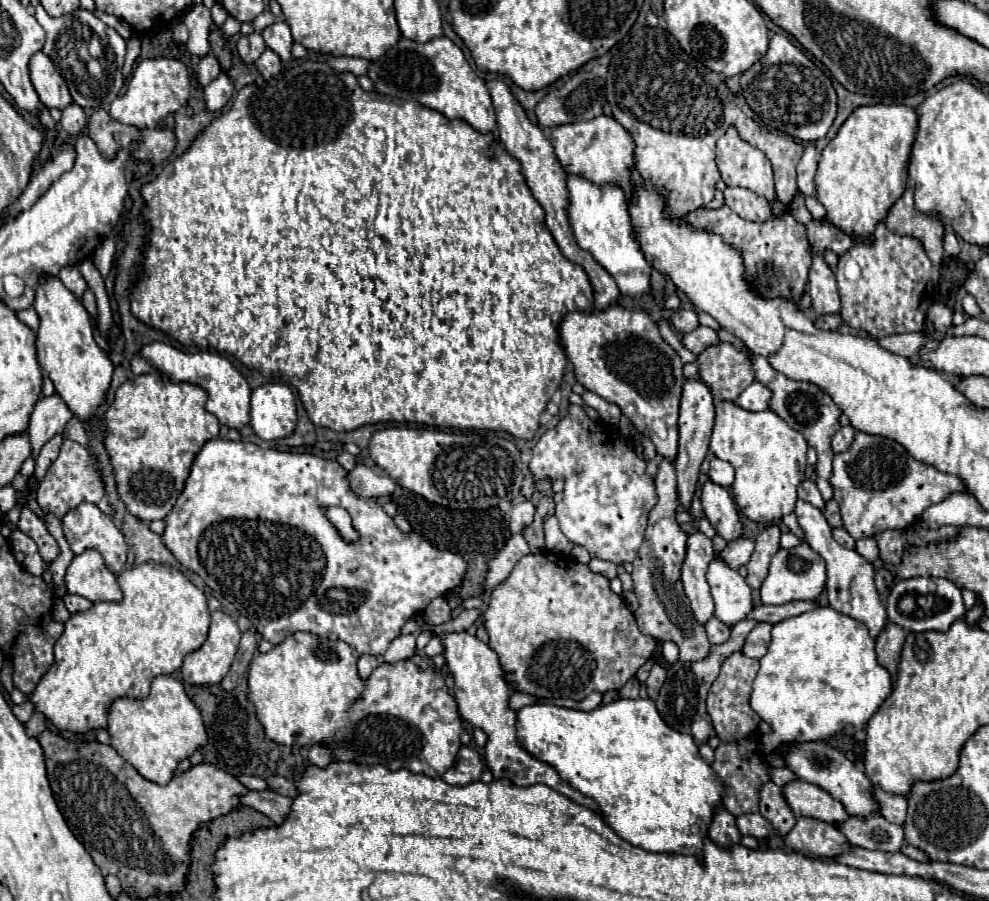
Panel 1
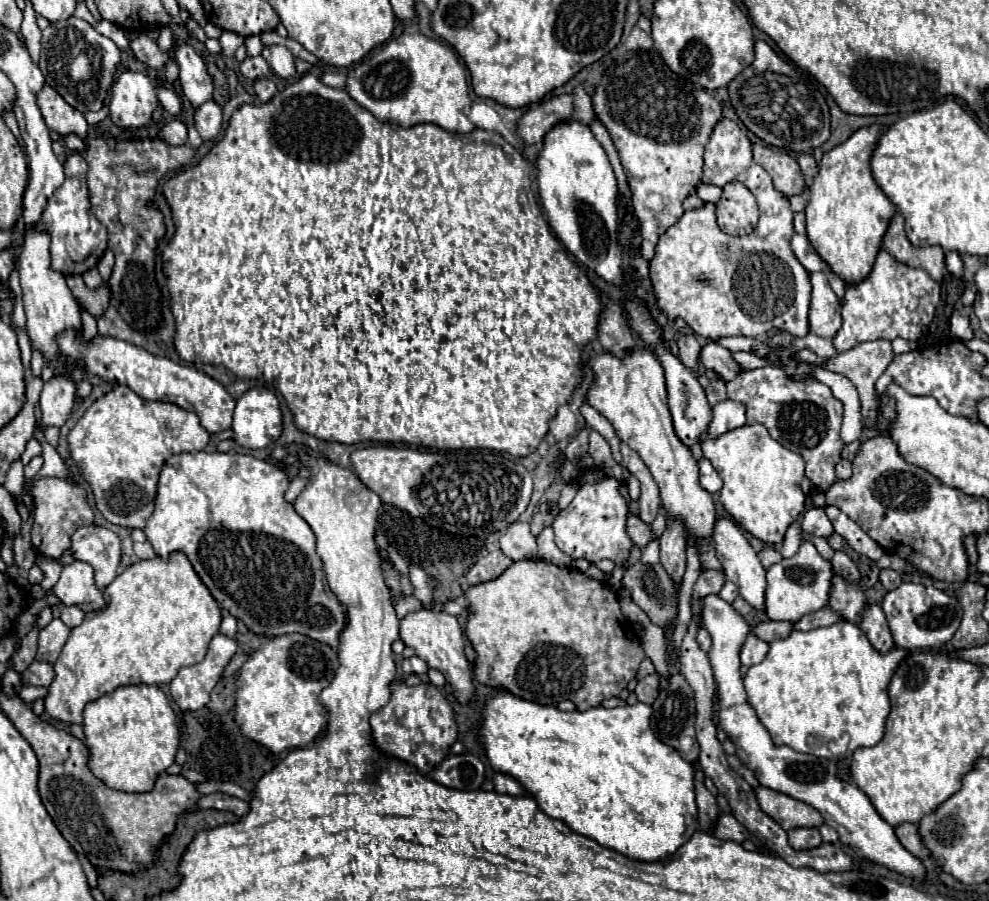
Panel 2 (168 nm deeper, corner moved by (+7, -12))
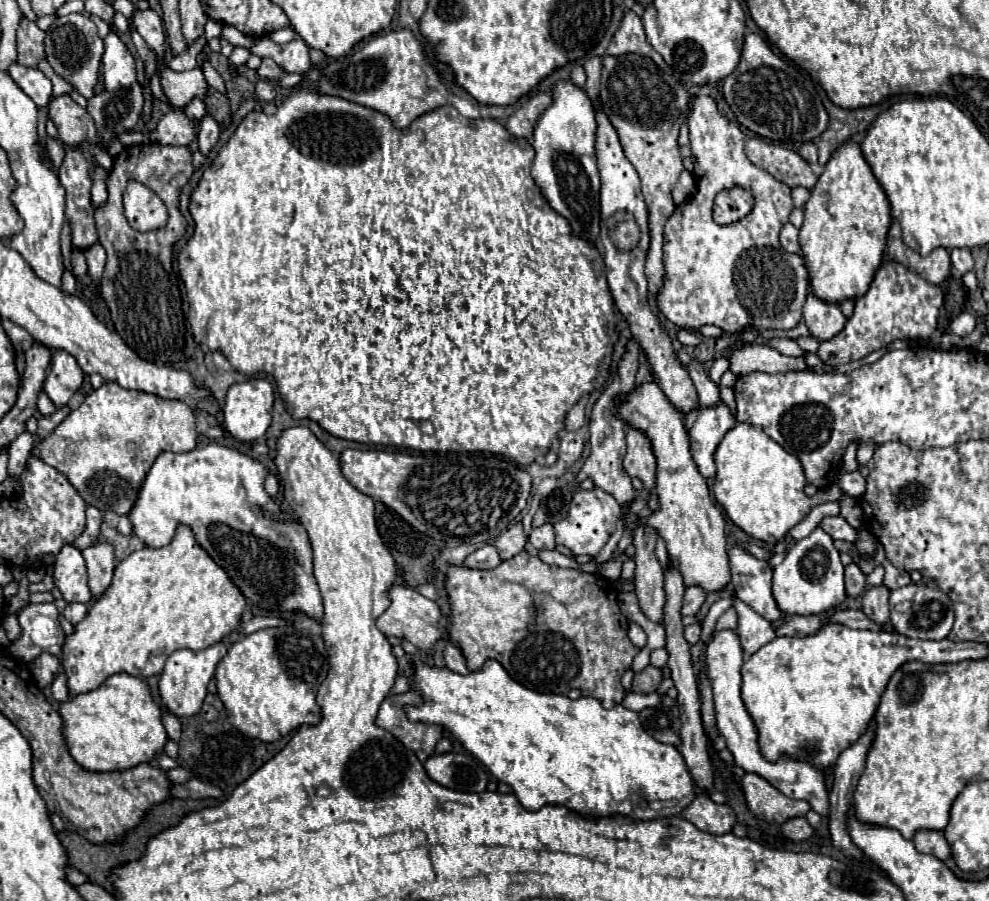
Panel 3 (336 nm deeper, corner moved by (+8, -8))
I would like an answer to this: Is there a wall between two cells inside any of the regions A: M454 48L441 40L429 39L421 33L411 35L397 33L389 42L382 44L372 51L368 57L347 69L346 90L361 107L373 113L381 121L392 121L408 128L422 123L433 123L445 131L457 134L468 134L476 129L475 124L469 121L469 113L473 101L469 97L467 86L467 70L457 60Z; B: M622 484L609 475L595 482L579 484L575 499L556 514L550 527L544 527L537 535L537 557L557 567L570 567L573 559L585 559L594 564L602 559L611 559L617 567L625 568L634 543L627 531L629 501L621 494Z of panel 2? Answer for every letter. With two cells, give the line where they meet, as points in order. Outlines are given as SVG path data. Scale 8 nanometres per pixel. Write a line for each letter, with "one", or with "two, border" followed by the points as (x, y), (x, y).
A: one
B: two, border (550, 525), (553, 531), (554, 542), (572, 559)

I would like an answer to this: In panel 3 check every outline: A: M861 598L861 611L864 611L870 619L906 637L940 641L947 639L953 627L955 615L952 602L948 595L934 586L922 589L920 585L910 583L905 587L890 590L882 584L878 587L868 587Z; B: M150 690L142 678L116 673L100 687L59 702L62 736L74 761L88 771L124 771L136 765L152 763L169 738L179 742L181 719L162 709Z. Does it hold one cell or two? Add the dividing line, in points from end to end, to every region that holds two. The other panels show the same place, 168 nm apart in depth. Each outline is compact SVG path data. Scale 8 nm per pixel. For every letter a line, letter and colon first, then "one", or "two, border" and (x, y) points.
A: two, border (891, 590), (888, 598), (888, 617), (892, 628)
B: two, border (161, 708), (161, 722), (169, 737)

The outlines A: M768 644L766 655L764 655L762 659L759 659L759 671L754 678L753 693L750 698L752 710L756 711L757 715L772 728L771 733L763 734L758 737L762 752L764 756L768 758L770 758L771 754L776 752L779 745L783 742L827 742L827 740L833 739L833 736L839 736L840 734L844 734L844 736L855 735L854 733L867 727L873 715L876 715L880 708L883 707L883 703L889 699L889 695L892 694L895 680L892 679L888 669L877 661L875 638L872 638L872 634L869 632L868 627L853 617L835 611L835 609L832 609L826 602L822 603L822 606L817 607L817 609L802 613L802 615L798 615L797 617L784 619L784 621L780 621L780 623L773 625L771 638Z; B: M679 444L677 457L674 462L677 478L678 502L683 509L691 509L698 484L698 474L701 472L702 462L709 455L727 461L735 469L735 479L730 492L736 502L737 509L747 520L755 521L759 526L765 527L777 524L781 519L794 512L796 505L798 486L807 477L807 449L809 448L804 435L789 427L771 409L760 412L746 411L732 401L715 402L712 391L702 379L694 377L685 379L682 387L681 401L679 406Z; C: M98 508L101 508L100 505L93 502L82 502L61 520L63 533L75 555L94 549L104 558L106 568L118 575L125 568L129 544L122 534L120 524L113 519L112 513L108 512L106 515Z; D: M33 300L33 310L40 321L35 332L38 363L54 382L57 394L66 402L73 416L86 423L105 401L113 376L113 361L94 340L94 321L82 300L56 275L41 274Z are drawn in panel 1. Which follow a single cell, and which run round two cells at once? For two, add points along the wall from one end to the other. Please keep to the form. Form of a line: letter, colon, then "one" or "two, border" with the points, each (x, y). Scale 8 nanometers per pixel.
A: one
B: two, border (715, 402), (714, 422), (708, 442), (710, 454)
C: one
D: one

